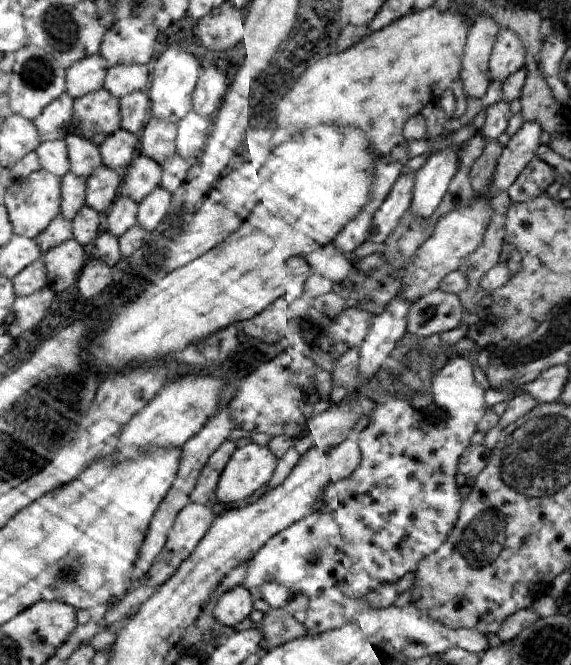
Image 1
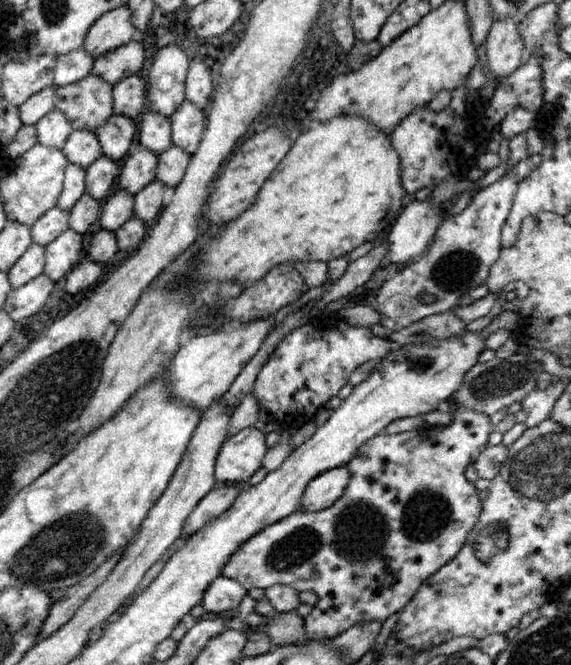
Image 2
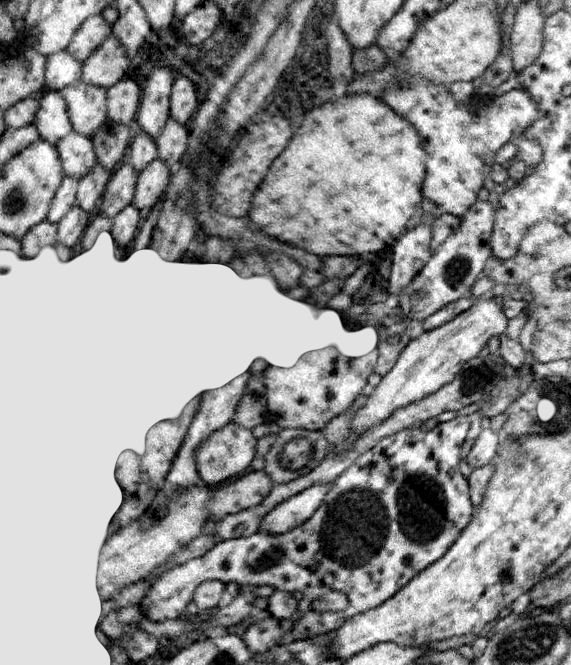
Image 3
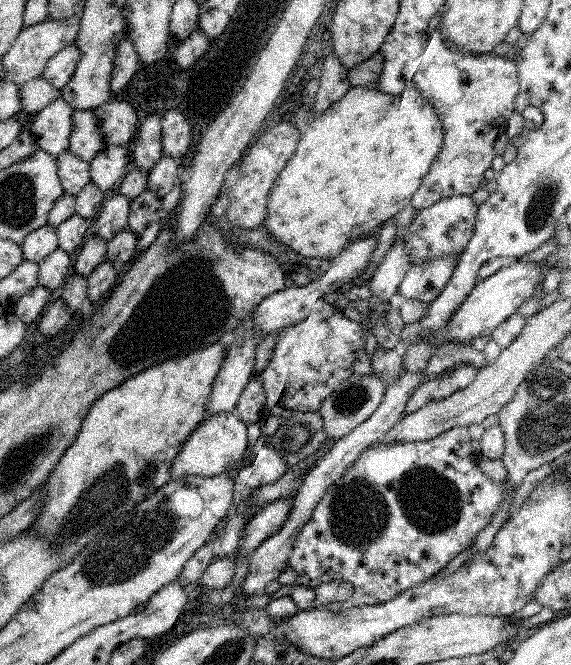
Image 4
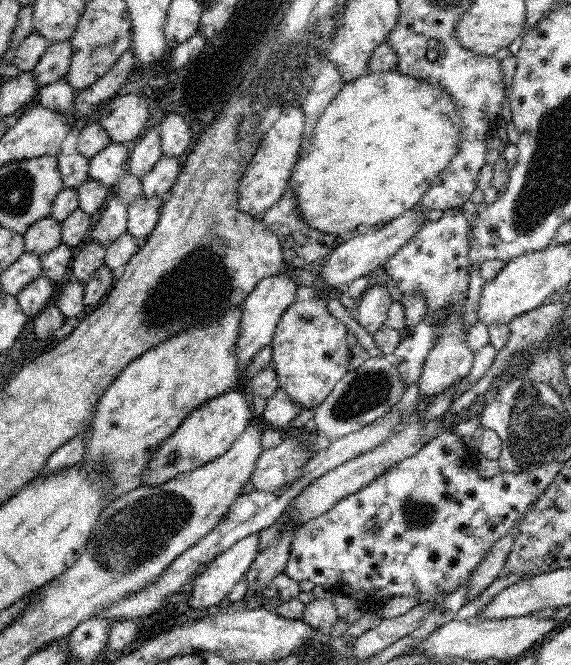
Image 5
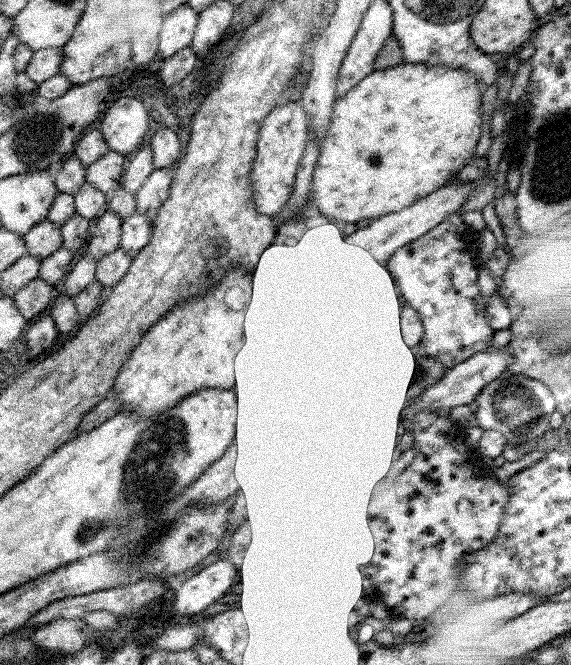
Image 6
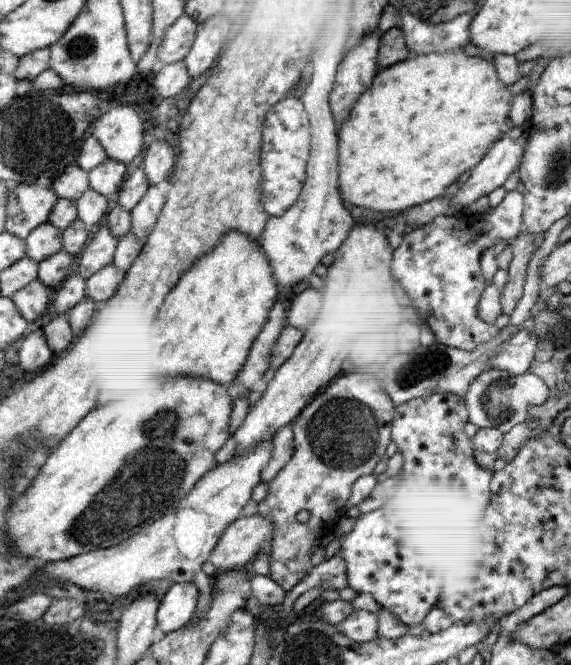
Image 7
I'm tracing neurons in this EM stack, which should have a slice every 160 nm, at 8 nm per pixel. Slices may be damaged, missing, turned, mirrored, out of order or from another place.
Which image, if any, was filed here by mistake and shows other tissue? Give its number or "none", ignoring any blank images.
none

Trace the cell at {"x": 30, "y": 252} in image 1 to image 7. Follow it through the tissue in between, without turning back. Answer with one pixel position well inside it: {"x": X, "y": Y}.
{"x": 5, "y": 250}

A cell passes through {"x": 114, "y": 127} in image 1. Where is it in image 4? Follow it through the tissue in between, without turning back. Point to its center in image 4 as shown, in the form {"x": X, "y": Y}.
{"x": 87, "y": 142}

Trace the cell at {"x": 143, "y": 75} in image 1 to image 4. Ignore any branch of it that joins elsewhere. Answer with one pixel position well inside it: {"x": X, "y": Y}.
{"x": 102, "y": 27}

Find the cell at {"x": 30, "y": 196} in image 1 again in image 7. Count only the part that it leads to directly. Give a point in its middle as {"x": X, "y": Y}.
{"x": 29, "y": 207}

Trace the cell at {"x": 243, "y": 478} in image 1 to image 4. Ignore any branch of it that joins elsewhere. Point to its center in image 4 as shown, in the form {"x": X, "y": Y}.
{"x": 214, "y": 449}

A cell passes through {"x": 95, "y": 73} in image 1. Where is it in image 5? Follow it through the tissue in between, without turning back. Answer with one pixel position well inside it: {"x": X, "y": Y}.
{"x": 15, "y": 92}

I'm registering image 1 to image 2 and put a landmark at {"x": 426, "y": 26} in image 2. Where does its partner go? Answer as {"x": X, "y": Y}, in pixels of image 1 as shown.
{"x": 427, "y": 9}

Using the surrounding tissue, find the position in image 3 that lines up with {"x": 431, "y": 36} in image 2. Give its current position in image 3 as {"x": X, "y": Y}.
{"x": 436, "y": 43}

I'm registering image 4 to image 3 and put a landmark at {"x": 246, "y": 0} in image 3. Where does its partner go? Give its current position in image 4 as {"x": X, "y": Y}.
{"x": 247, "y": 15}

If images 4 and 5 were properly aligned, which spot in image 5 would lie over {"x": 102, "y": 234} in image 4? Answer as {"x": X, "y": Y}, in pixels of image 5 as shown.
{"x": 107, "y": 224}

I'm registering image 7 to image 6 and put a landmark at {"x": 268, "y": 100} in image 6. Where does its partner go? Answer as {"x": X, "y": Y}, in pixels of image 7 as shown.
{"x": 268, "y": 100}

